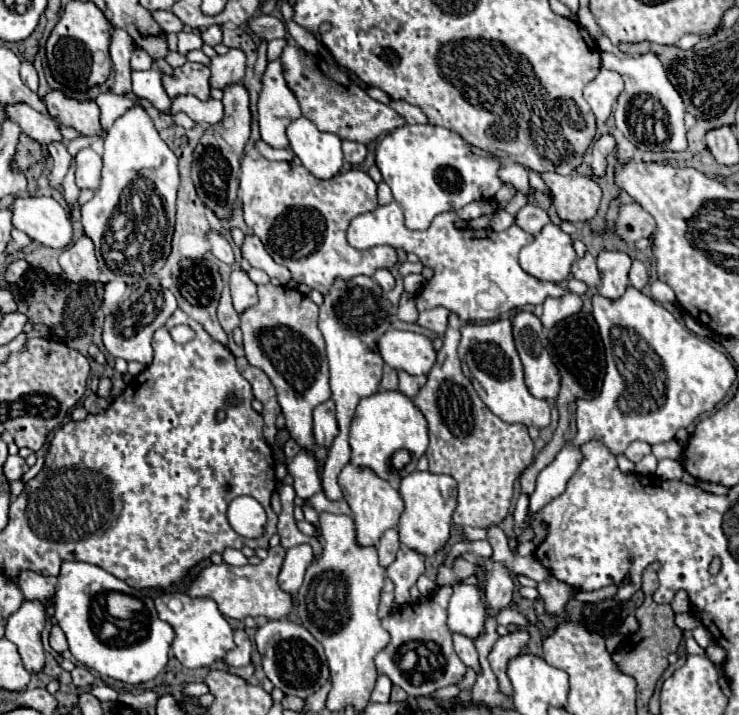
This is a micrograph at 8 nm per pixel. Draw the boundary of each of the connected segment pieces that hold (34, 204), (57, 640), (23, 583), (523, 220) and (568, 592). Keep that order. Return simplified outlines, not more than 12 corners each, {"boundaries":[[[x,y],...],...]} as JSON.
{"boundaries":[[[20,197],[12,223],[52,249],[72,243],[72,221],[52,197]],[[58,625],[50,631],[50,647],[60,655],[68,649],[66,635]],[[24,571],[20,591],[26,601],[52,605],[54,585],[46,577]],[[528,203],[516,213],[516,225],[532,235],[550,223],[548,213]],[[548,577],[538,583],[544,611],[560,617],[574,597],[568,583]]]}

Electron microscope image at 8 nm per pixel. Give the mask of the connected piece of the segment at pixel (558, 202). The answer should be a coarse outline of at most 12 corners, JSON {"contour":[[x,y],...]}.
{"contour":[[542,173],[562,221],[596,215],[592,177]]}

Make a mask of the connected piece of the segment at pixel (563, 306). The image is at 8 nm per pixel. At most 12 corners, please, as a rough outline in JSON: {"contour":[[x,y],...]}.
{"contour":[[576,293],[544,301],[542,325],[558,321],[578,313],[582,299]]}

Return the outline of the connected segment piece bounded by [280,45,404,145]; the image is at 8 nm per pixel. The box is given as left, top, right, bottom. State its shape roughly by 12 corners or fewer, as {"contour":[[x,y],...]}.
{"contour":[[300,47],[284,79],[302,115],[368,145],[404,125],[364,87]]}

